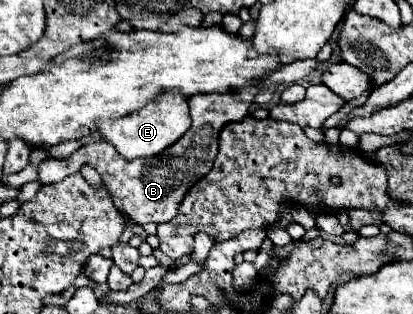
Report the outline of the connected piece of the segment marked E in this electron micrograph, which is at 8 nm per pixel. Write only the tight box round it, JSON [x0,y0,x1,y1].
[97,90,191,160]

